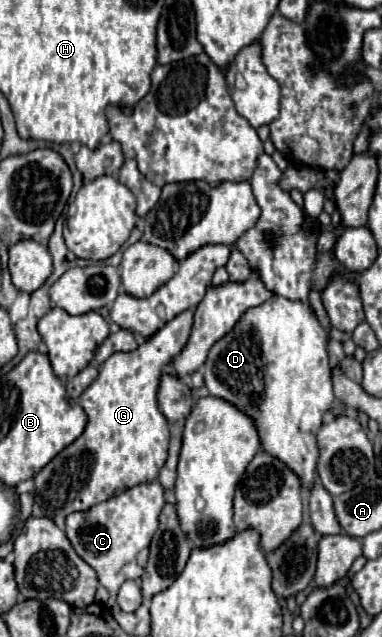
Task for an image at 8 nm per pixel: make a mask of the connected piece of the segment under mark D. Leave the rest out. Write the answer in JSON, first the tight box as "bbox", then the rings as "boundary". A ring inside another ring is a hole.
{"bbox":[202,296,334,492],"boundary":[[[272,296],[264,304],[250,308],[230,334],[218,340],[208,354],[208,360],[202,368],[204,384],[214,398],[224,398],[232,402],[240,412],[252,418],[262,450],[280,458],[302,482],[302,490],[308,492],[318,482],[316,478],[316,434],[322,426],[324,414],[334,404],[332,388],[332,370],[328,366],[328,332],[320,326],[314,312],[306,302],[292,302],[282,296]]]}

